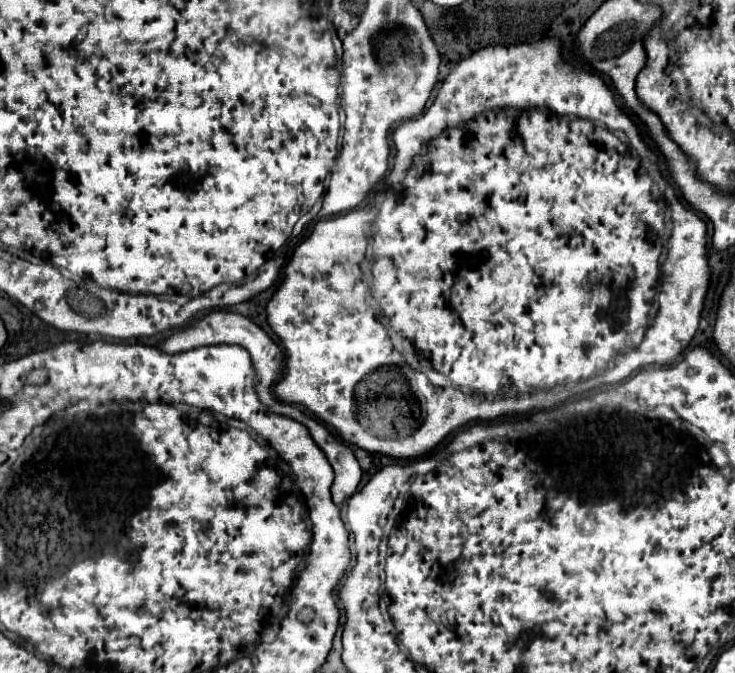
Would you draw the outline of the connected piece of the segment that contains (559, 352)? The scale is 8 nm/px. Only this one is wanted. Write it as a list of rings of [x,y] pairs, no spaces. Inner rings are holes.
[[[540,40],[540,42],[532,42],[532,44],[512,44],[512,46],[508,46],[508,48],[506,48],[506,46],[488,46],[488,48],[482,48],[482,50],[474,52],[472,56],[460,60],[460,62],[450,70],[450,74],[444,78],[444,82],[442,82],[442,86],[440,86],[440,90],[438,90],[434,102],[432,102],[432,105],[424,111],[424,114],[418,116],[418,118],[414,118],[412,122],[406,120],[406,122],[400,124],[398,128],[394,130],[394,136],[392,136],[392,138],[394,138],[394,144],[396,144],[396,150],[398,150],[398,158],[396,158],[396,160],[398,160],[398,162],[410,162],[410,166],[412,166],[412,160],[414,160],[414,166],[408,170],[406,178],[404,178],[402,184],[400,184],[400,186],[402,186],[400,192],[390,192],[390,194],[386,194],[384,202],[380,204],[380,211],[375,206],[364,205],[359,207],[358,210],[352,210],[352,212],[344,214],[344,216],[336,216],[336,218],[330,218],[330,220],[320,220],[320,222],[314,226],[312,236],[310,236],[308,240],[304,240],[304,242],[294,250],[294,256],[292,256],[290,264],[288,264],[286,270],[284,270],[284,282],[282,282],[282,286],[276,290],[276,294],[274,294],[272,300],[268,302],[268,324],[272,326],[272,330],[274,330],[274,332],[278,334],[278,338],[282,340],[282,346],[284,346],[284,352],[286,352],[286,374],[284,374],[284,378],[278,382],[278,398],[282,398],[284,402],[300,404],[300,406],[308,408],[308,410],[314,412],[322,422],[334,426],[334,430],[338,430],[340,436],[342,436],[346,442],[356,444],[356,446],[360,446],[360,448],[364,448],[364,450],[368,450],[368,452],[380,452],[380,454],[388,454],[388,456],[394,456],[394,458],[416,458],[416,456],[424,456],[426,452],[430,452],[432,448],[436,448],[450,432],[454,432],[454,430],[458,430],[458,428],[462,428],[462,426],[466,426],[466,424],[470,424],[470,422],[478,422],[478,420],[494,420],[494,418],[504,416],[504,414],[530,412],[530,406],[532,406],[534,402],[544,402],[544,404],[548,402],[548,406],[552,406],[552,404],[556,404],[558,400],[564,400],[564,398],[568,398],[568,396],[572,396],[572,394],[576,394],[576,392],[592,390],[592,388],[596,388],[596,386],[600,386],[600,384],[616,384],[616,382],[622,382],[622,380],[628,378],[632,372],[636,372],[636,370],[640,370],[640,368],[644,368],[644,366],[650,366],[650,364],[670,364],[670,362],[674,362],[674,360],[682,354],[682,350],[688,346],[688,342],[692,340],[694,332],[698,330],[700,312],[702,312],[702,306],[704,306],[704,296],[706,296],[706,290],[708,290],[708,280],[710,280],[710,270],[708,270],[708,260],[706,260],[706,224],[696,216],[694,210],[690,210],[688,206],[684,206],[684,204],[678,200],[674,188],[670,188],[670,186],[666,188],[666,192],[664,192],[666,202],[664,202],[662,198],[658,198],[658,196],[652,194],[652,190],[650,190],[650,182],[652,182],[652,180],[650,180],[648,174],[640,172],[640,158],[656,160],[656,154],[646,146],[644,138],[640,136],[640,130],[634,126],[634,122],[630,120],[630,116],[626,116],[626,114],[616,106],[614,94],[612,94],[612,90],[604,84],[604,80],[602,80],[600,76],[596,76],[596,74],[590,74],[590,72],[584,70],[582,66],[578,66],[578,62],[564,62],[564,60],[562,60],[562,46],[560,46],[560,40],[558,40],[558,42],[546,42],[546,40]],[[520,120],[528,120],[528,128],[522,128],[522,132],[516,128],[516,122],[520,122]],[[514,130],[516,130],[518,136],[522,138],[522,146],[526,148],[526,152],[530,152],[530,154],[536,156],[536,158],[534,158],[534,160],[536,160],[536,166],[526,164],[526,162],[522,160],[522,158],[524,158],[524,152],[512,148],[512,146],[516,144],[516,140],[514,140],[514,136],[512,136]],[[610,130],[620,130],[620,132],[624,132],[624,134],[626,134],[628,146],[626,146],[626,142],[620,142]],[[666,204],[668,204],[668,208],[670,208],[672,234],[670,234],[670,236],[666,238],[666,242],[664,242],[668,254],[666,254],[666,260],[664,260],[664,264],[662,264],[662,280],[660,280],[660,264],[658,264],[658,254],[660,254],[660,252],[658,252],[658,248],[656,248],[656,244],[654,244],[656,234],[646,236],[644,228],[654,228],[654,232],[664,234],[664,210],[666,210]],[[368,248],[373,248],[374,250],[374,264],[372,264],[372,292],[370,292],[370,288],[364,284],[364,274],[362,274],[362,268],[360,268],[360,264],[362,264],[365,259]],[[658,280],[660,280],[660,310],[658,310],[656,318],[646,326],[646,322],[648,322],[648,312],[650,312],[652,302],[654,302],[654,294],[656,294]],[[370,294],[372,294],[372,298],[376,300],[376,304],[378,304],[378,308],[380,308],[380,314],[388,318],[390,328],[394,328],[398,334],[402,334],[402,338],[406,338],[403,341],[403,344],[407,344],[406,351],[420,350],[422,354],[429,354],[429,361],[438,372],[446,374],[446,376],[450,378],[450,382],[452,382],[454,386],[458,386],[460,390],[472,390],[472,394],[464,394],[464,392],[460,392],[460,390],[456,390],[456,388],[436,388],[436,386],[432,386],[432,384],[426,382],[426,380],[424,380],[424,386],[428,386],[428,388],[418,388],[418,386],[422,386],[422,382],[418,384],[418,378],[422,378],[422,374],[416,376],[416,372],[406,364],[404,356],[402,356],[400,352],[396,352],[396,348],[392,346],[392,340],[390,340],[390,336],[388,336],[388,328],[382,324],[382,320],[376,316],[376,312],[366,304],[366,298],[370,298]],[[644,326],[646,326],[644,340],[640,342],[640,346],[630,348],[630,350],[626,352],[626,334],[628,334],[628,332],[634,332],[636,328],[644,328]],[[568,382],[578,382],[578,384],[574,384],[572,388],[558,390],[558,392],[556,392],[556,390],[544,390],[544,388],[554,388],[554,386],[568,384]],[[536,390],[542,390],[542,394],[536,394],[534,400],[532,400],[532,394],[522,394],[522,392],[536,392]],[[510,392],[512,392],[512,394],[518,394],[518,396],[484,396],[484,394],[510,394]]]

